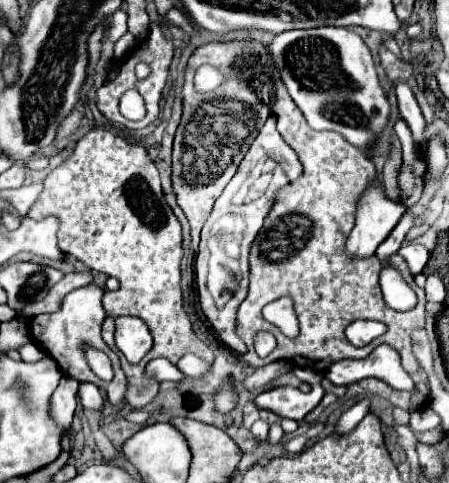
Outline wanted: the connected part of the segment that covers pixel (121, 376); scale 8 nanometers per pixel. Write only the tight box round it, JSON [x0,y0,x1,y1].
[29,284,125,402]

